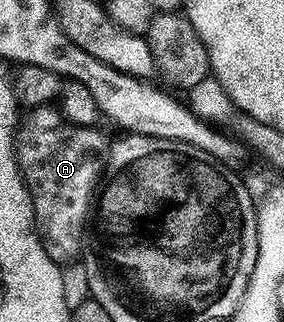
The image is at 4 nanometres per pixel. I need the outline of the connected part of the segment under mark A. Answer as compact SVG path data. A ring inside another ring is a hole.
M43 104L39 108L30 109L26 115L17 128L19 170L23 173L27 193L31 196L35 226L42 239L43 249L55 264L67 266L70 260L78 261L83 255L89 223L87 215L93 212L93 201L104 179L105 165L109 159L109 136L102 132L102 127L73 123L58 106Z

